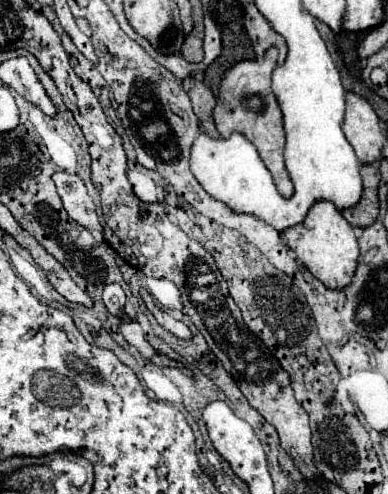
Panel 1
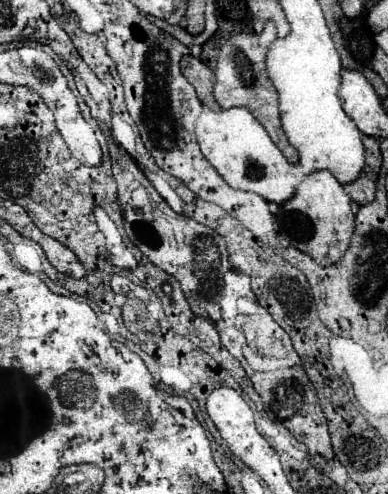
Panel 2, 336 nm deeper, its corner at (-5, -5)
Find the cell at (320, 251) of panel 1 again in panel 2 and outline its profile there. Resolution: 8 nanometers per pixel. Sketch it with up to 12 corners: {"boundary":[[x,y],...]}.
{"boundary":[[314,171],[280,205],[280,233],[318,265],[344,257],[352,199]]}

